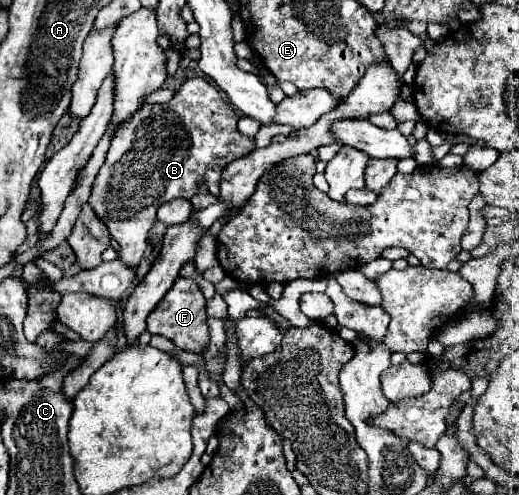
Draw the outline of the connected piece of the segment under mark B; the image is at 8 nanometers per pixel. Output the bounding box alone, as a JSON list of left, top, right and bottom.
[89,77,255,267]

